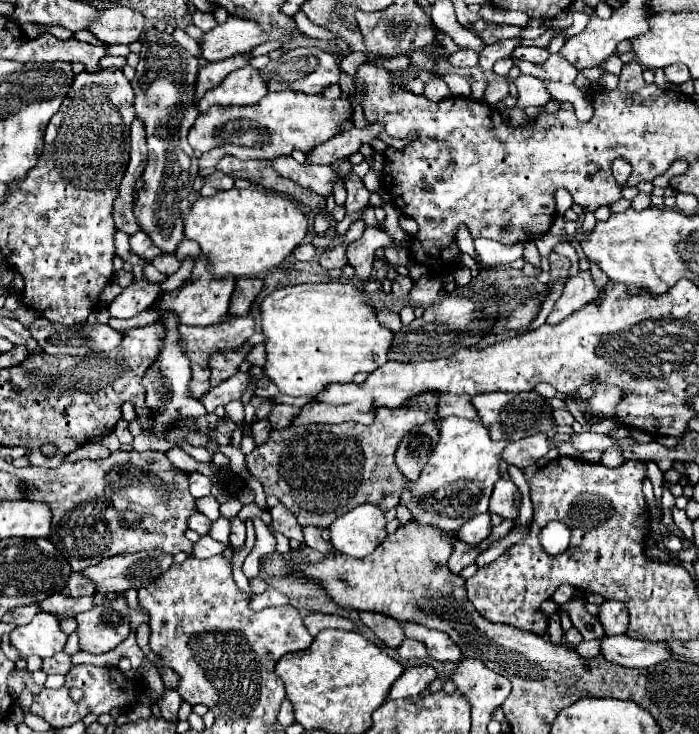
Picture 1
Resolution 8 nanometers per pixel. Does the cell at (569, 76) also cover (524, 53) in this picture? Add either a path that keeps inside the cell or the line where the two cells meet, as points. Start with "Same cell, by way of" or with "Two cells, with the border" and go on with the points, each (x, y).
Two cells, with the border (516, 60), (531, 62), (534, 64), (545, 64), (547, 62), (547, 59), (549, 59), (550, 55)

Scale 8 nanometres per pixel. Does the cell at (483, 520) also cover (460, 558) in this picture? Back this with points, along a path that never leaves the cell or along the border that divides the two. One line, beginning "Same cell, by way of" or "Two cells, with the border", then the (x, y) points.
Two cells, with the border (457, 537), (463, 543), (472, 546), (473, 549), (482, 546), (488, 540)

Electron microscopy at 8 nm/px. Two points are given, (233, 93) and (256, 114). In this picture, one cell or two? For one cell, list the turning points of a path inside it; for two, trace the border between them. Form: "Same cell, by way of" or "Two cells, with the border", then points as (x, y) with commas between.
Two cells, with the border (200, 114), (207, 112), (216, 104), (218, 106), (251, 106), (259, 104), (261, 99), (268, 95), (269, 91)

